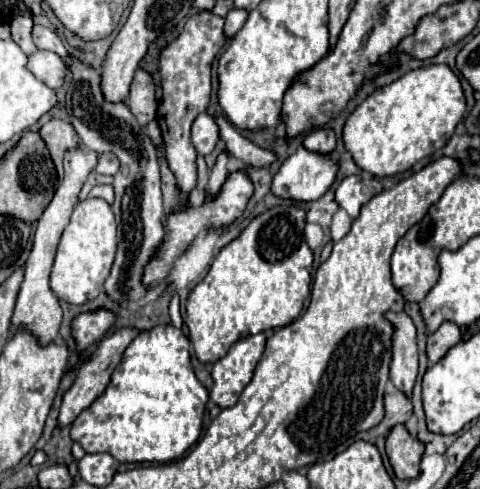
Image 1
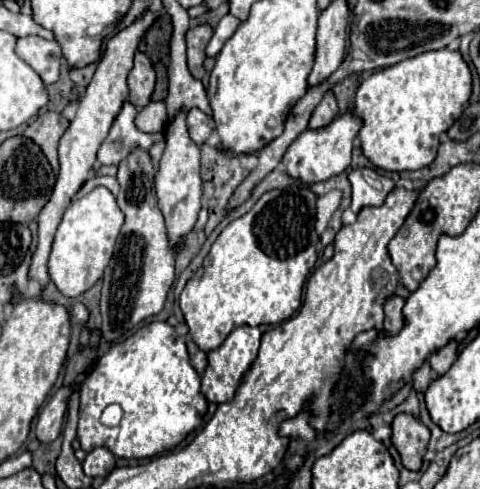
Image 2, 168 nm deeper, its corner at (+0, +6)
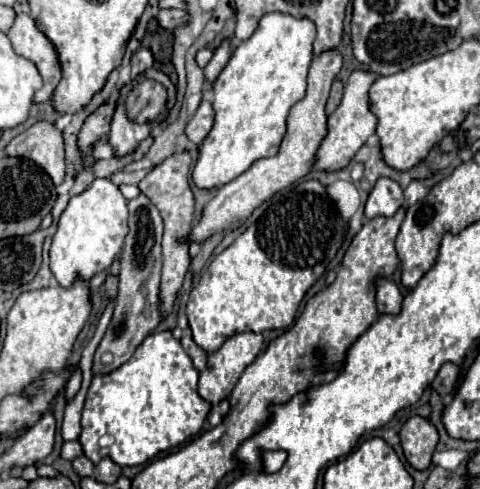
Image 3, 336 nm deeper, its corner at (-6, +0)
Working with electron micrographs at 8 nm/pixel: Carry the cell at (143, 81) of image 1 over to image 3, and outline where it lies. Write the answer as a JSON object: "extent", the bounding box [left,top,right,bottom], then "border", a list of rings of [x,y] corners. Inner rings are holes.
{"extent":[131,48,153,78],"border":[[[139,48],[131,56],[131,78],[137,78],[141,72],[145,72],[149,66],[153,66],[153,54],[147,48]]]}

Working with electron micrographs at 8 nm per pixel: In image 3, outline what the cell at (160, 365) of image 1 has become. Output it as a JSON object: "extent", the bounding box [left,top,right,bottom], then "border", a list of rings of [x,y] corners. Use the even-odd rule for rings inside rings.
{"extent":[79,330,211,466],"border":[[[169,330],[149,334],[133,352],[133,356],[115,372],[105,376],[95,376],[85,398],[83,414],[81,414],[81,436],[79,442],[83,446],[85,456],[97,464],[101,458],[109,456],[119,466],[139,466],[155,458],[159,452],[169,448],[177,448],[197,436],[203,428],[203,422],[211,410],[211,404],[197,394],[197,378],[199,372],[195,370],[191,358],[185,354],[181,344],[173,338]],[[101,436],[113,436],[113,444],[107,448],[99,446]]]}

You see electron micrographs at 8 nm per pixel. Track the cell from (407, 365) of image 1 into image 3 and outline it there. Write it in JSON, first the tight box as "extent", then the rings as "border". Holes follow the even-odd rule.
{"extent":[375,278,403,314],"border":[[[375,278],[375,304],[381,314],[397,314],[401,310],[403,296],[393,280]]]}

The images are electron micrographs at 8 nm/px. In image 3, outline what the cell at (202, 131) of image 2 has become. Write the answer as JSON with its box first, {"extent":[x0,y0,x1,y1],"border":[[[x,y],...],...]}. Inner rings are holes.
{"extent":[185,100,215,144],"border":[[[203,100],[201,106],[197,108],[195,116],[191,118],[191,122],[187,124],[185,128],[185,134],[187,138],[193,142],[193,144],[201,144],[205,140],[205,136],[209,134],[211,126],[213,126],[213,118],[215,118],[215,112],[213,112],[213,106],[209,100]]]}

